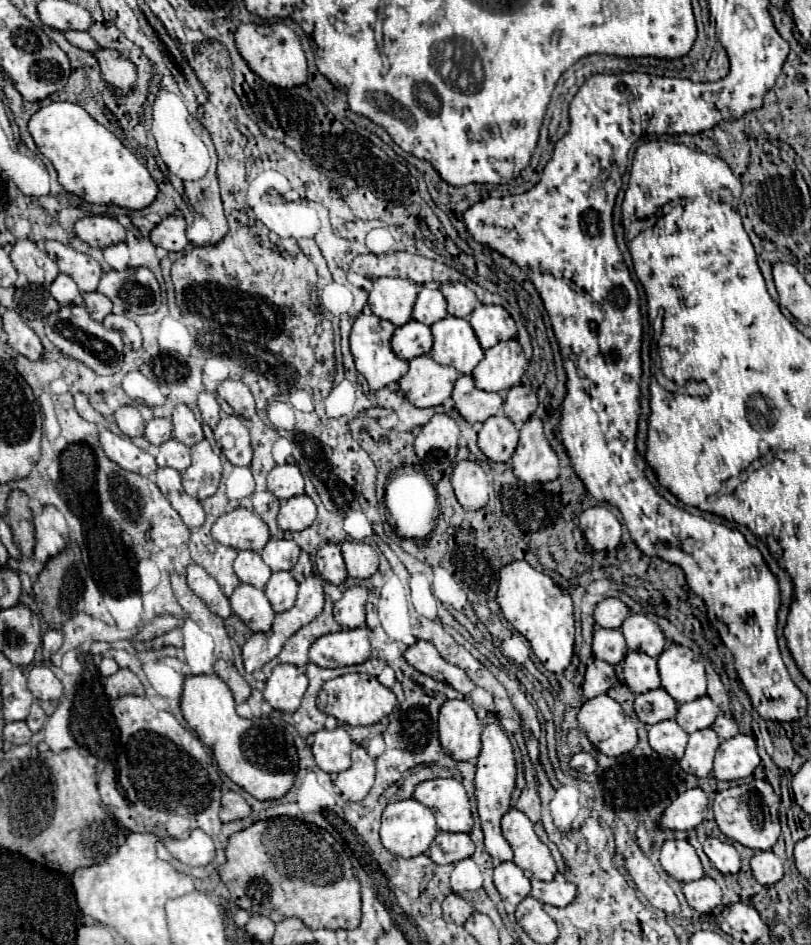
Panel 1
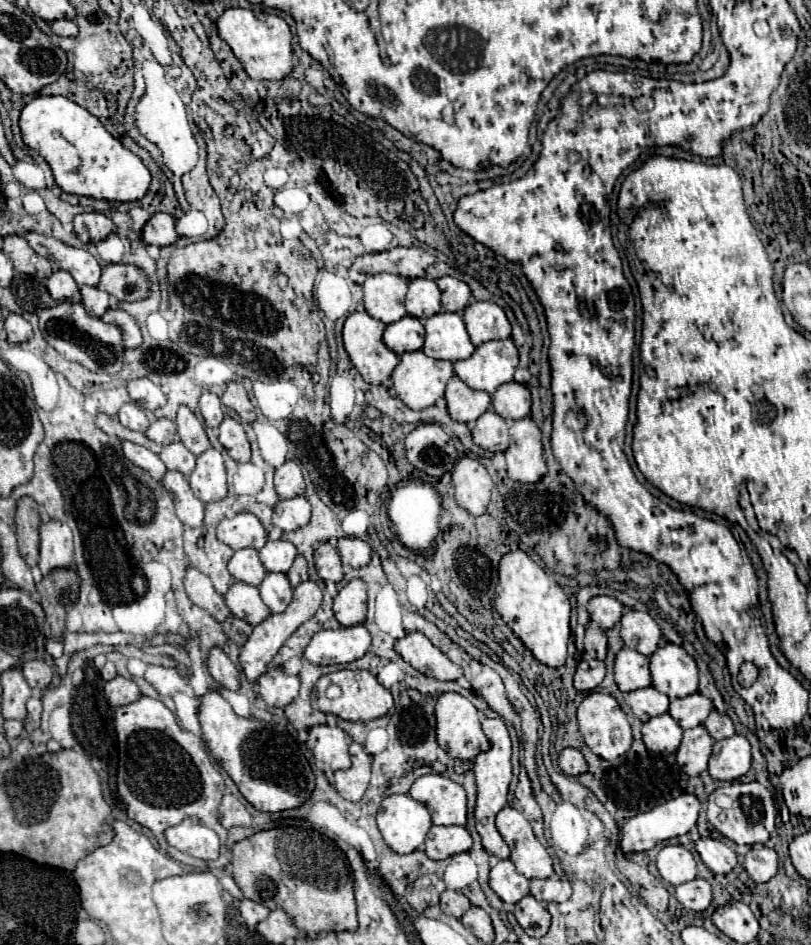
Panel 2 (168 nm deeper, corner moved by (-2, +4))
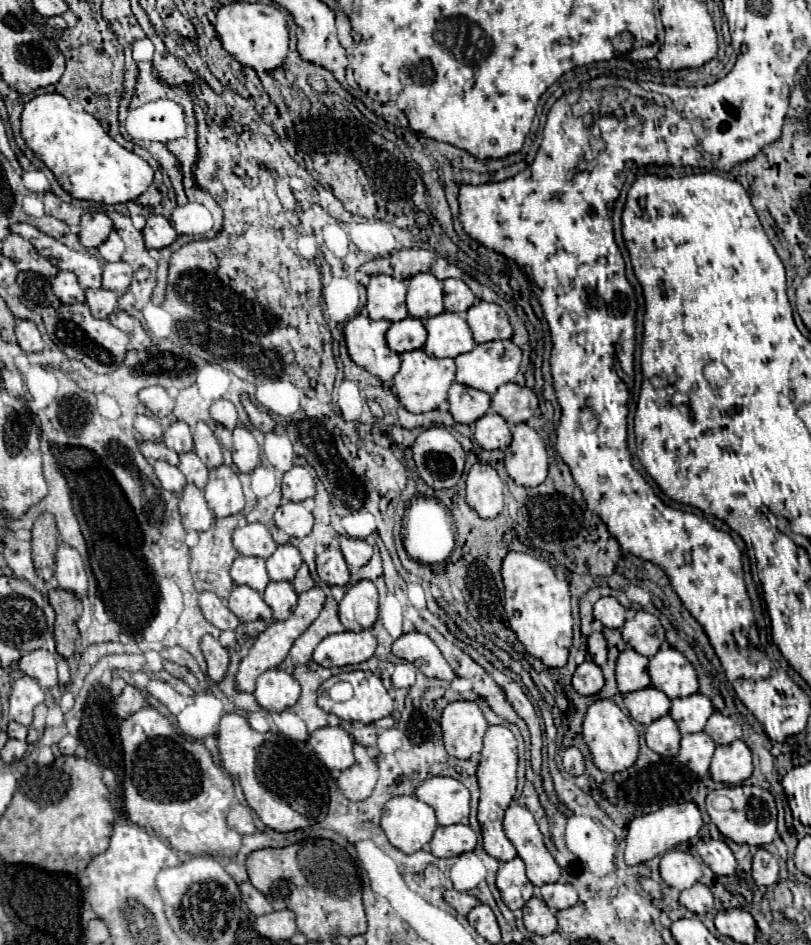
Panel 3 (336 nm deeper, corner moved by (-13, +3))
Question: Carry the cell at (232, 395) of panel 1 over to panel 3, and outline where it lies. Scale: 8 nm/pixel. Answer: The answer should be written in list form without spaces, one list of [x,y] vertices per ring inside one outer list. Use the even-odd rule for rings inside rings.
[[[242,396],[242,398],[244,398],[244,400],[242,400],[242,404],[244,404],[244,408],[246,408],[248,416],[250,416],[252,426],[254,426],[256,430],[260,430],[262,434],[272,432],[272,430],[276,428],[276,422],[270,418],[270,414],[268,414],[266,410],[262,410],[262,408],[258,408],[258,406],[254,406],[254,404],[250,404],[250,402],[246,400],[248,396]]]

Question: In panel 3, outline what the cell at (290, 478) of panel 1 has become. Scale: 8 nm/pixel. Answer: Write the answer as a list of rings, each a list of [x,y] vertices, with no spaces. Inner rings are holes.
[[[294,466],[284,474],[282,480],[282,496],[292,502],[302,502],[314,496],[314,480],[310,472],[302,466]]]

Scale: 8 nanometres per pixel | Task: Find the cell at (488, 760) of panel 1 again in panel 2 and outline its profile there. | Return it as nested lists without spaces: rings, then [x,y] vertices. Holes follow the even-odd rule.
[[[501,717],[497,719],[483,719],[483,731],[491,743],[489,751],[479,753],[475,757],[475,783],[477,783],[477,805],[475,805],[475,825],[477,831],[483,839],[483,847],[489,855],[495,855],[499,859],[507,859],[509,857],[509,847],[503,841],[501,833],[495,827],[495,815],[505,807],[507,803],[507,791],[509,791],[509,783],[511,783],[511,739],[509,739],[509,731],[507,725]]]

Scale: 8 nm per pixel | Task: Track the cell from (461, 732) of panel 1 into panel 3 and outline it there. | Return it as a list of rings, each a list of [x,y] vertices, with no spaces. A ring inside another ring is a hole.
[[[458,700],[444,708],[440,728],[446,752],[466,760],[482,750],[482,738],[488,722],[476,702]]]

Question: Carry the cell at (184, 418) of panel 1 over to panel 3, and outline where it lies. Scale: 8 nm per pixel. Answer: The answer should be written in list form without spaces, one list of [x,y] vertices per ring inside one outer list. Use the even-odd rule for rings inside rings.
[[[198,422],[198,426],[194,428],[194,450],[210,470],[222,464],[222,446],[204,422]]]

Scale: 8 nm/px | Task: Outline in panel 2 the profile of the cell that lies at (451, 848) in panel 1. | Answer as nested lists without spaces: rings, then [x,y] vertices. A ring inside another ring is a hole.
[[[433,825],[425,839],[425,853],[429,855],[429,859],[447,859],[457,853],[469,851],[471,845],[473,845],[473,839],[465,827]]]

